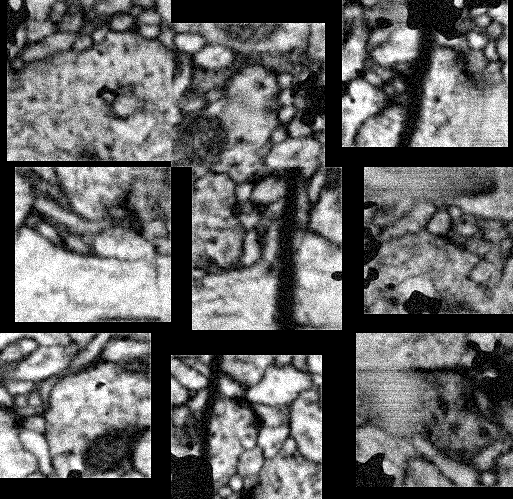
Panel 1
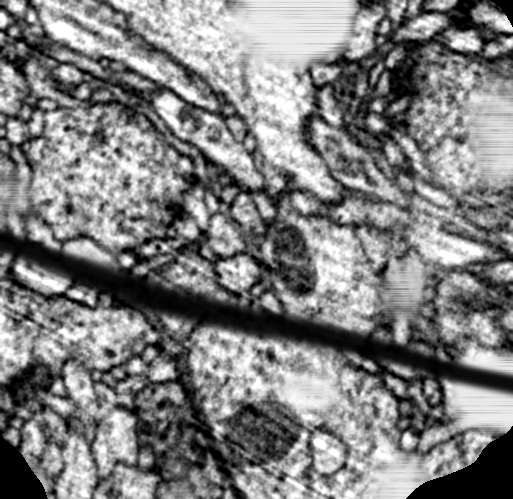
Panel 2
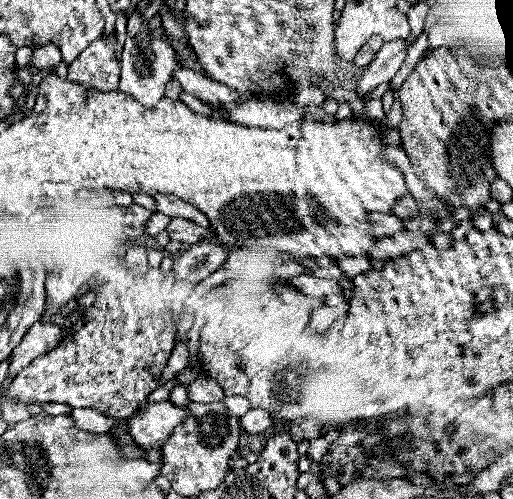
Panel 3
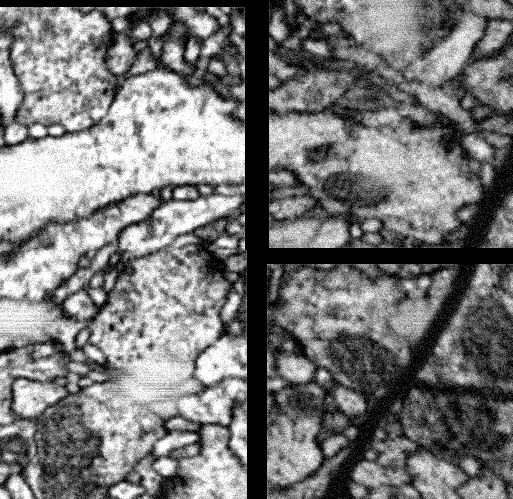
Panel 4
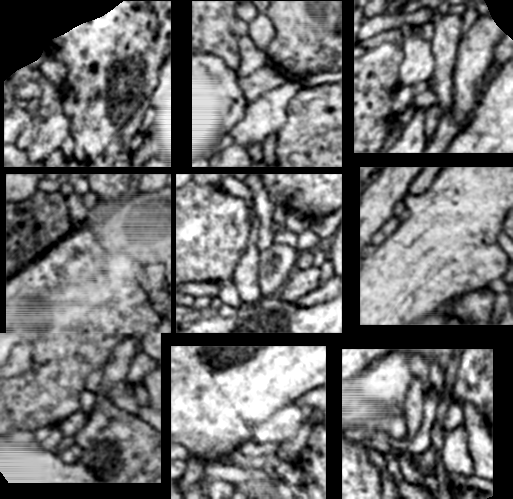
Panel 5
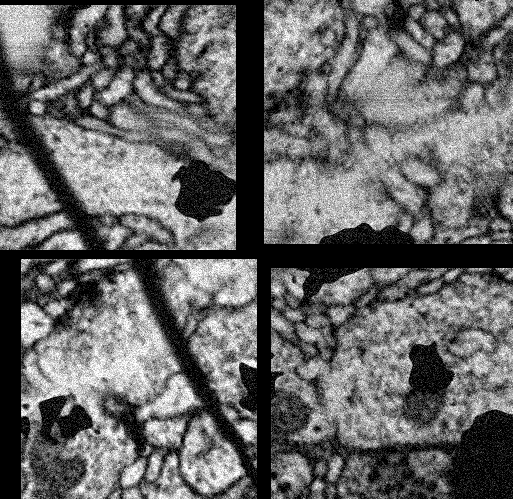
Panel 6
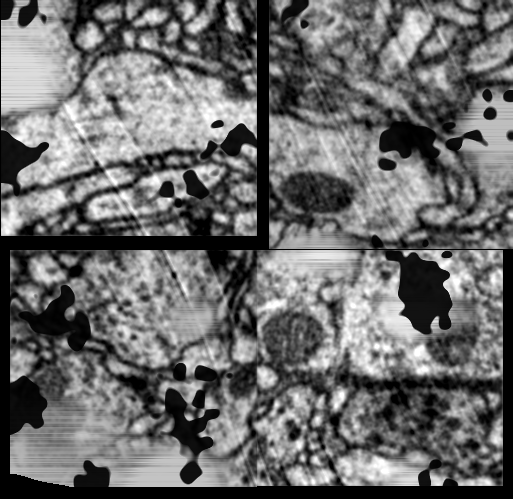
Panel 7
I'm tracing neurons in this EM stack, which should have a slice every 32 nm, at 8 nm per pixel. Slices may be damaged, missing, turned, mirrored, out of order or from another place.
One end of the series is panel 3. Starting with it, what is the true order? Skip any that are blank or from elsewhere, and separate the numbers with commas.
3, 1, 5, 6, 7, 4, 2

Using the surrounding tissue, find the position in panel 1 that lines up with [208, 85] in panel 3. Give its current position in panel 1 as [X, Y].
[69, 218]

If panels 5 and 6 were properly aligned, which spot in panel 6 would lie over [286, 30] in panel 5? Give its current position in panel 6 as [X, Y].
[114, 466]

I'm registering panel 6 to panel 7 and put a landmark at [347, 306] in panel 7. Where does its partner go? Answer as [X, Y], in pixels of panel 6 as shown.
[327, 385]

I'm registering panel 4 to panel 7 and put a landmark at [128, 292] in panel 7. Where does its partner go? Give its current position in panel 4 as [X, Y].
[144, 314]

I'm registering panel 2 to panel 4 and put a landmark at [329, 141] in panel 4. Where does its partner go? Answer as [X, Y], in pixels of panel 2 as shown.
[321, 203]

